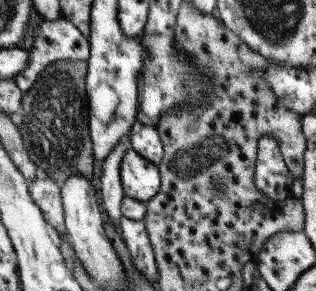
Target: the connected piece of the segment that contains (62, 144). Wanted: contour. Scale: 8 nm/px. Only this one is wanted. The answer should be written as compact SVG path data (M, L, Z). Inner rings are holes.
M59 59L41 69L31 88L23 94L20 113L21 124L17 127L21 134L21 141L27 149L29 159L35 164L36 171L41 174L39 178L49 178L61 188L63 182L80 174L89 183L92 179L92 143L88 134L88 107L84 89L84 76L86 73L86 60Z

